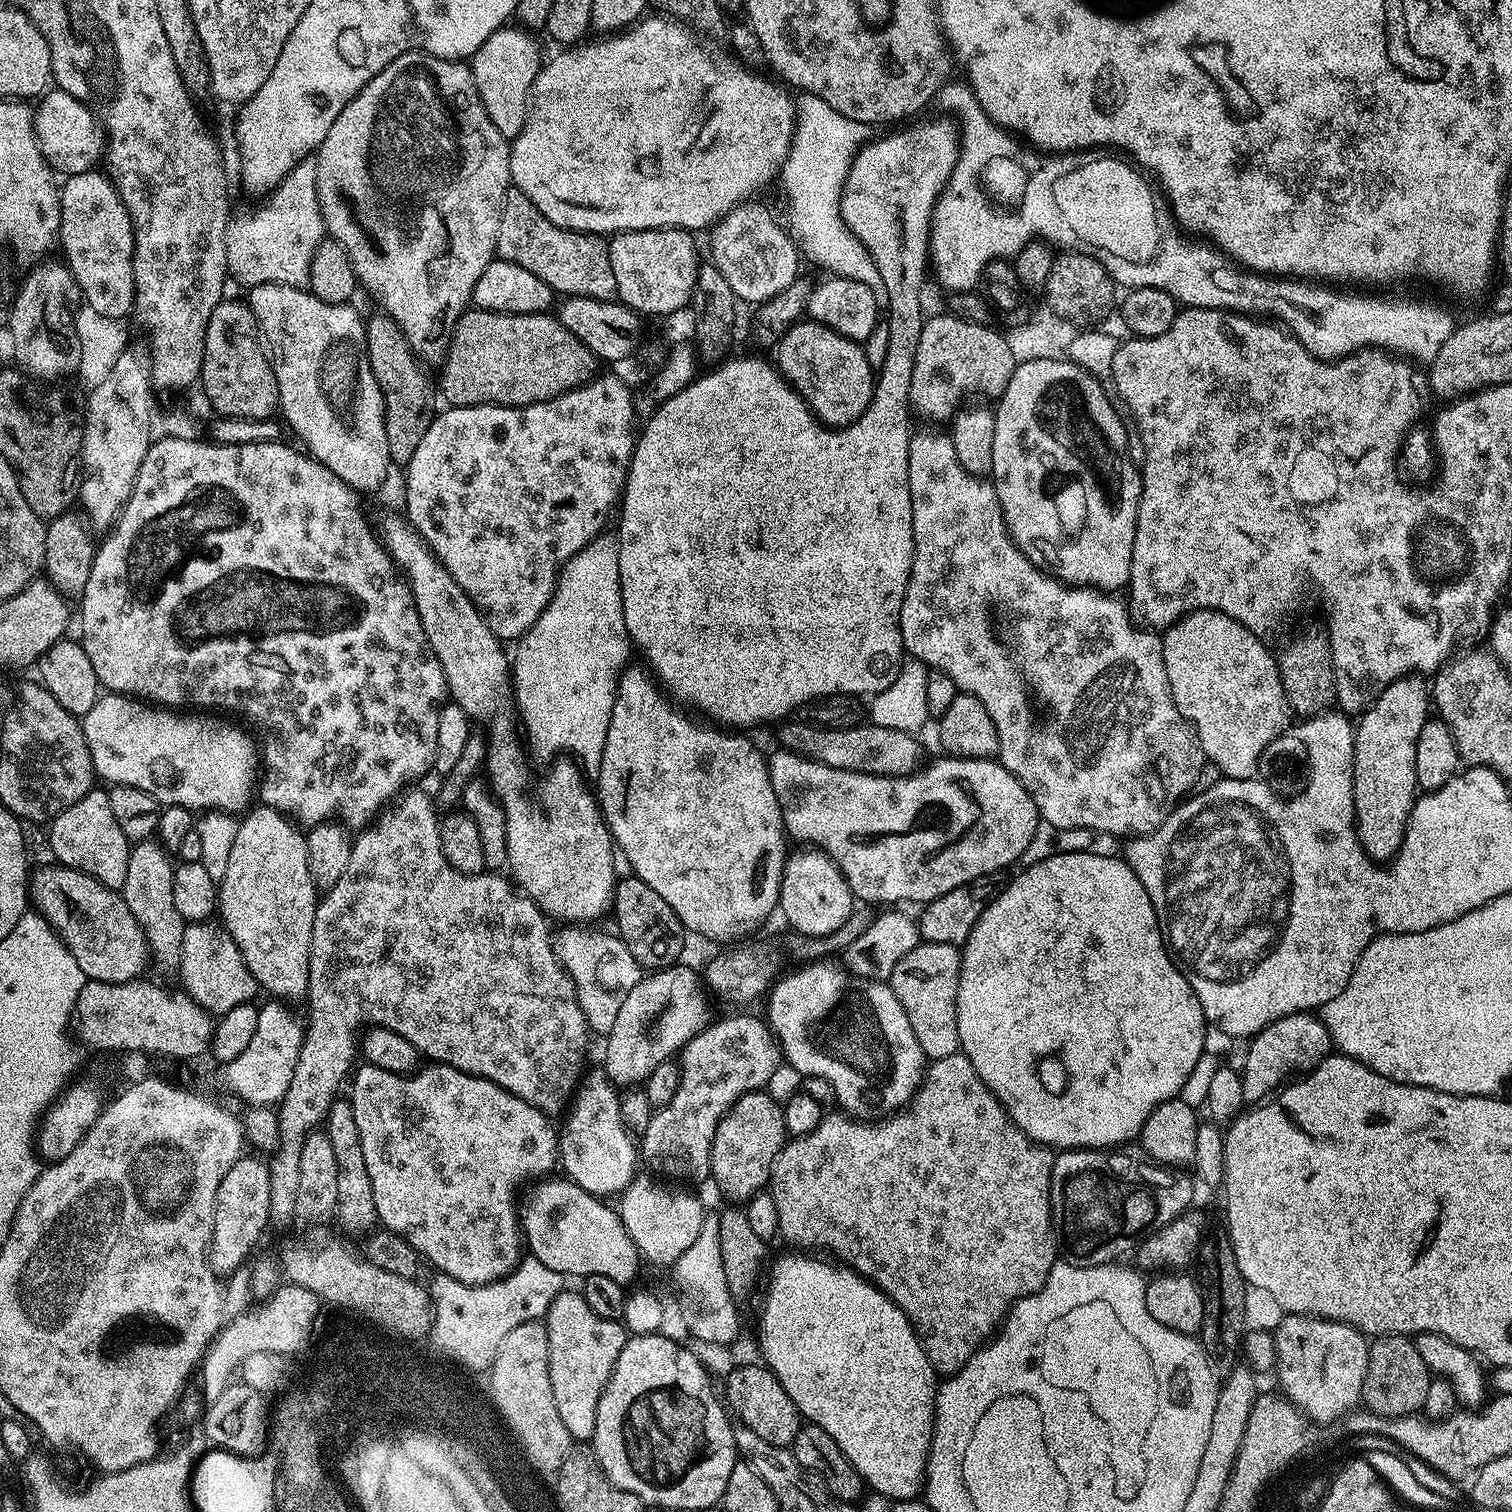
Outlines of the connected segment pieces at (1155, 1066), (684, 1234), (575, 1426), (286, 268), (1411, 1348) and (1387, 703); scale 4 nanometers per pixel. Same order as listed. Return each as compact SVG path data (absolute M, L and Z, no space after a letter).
M1089 850L1087 852L1059 852L1050 858L1046 858L1037 864L1029 864L1020 872L1004 889L997 891L993 899L989 900L988 905L984 908L983 914L978 918L978 922L974 926L974 930L970 934L970 938L962 945L962 955L960 957L960 989L956 995L956 1017L958 1018L958 1038L960 1039L960 1052L970 1058L970 1062L974 1066L974 1070L978 1070L978 1078L982 1078L982 1082L986 1082L986 1086L1000 1099L1000 1104L1008 1112L1011 1118L1023 1132L1031 1140L1037 1144L1045 1145L1053 1150L1075 1150L1077 1148L1095 1148L1097 1150L1108 1150L1113 1146L1124 1146L1127 1140L1135 1141L1140 1135L1142 1126L1146 1122L1146 1118L1150 1118L1150 1114L1158 1105L1167 1100L1174 1100L1179 1097L1182 1086L1186 1082L1186 1078L1190 1078L1190 1070L1194 1070L1194 1066L1198 1066L1198 1058L1205 1055L1204 1048L1204 1028L1206 1029L1206 1021L1204 1011L1202 1010L1202 1002L1198 1002L1198 994L1194 994L1194 990L1190 986L1190 982L1186 982L1184 975L1176 969L1176 965L1172 963L1170 949L1166 943L1165 936L1160 932L1160 923L1154 914L1154 906L1150 902L1150 894L1146 894L1146 886L1142 886L1142 882L1138 878L1138 874L1134 874L1134 870L1128 864L1127 859L1116 856L1103 856L1097 850Z
M637 1174L624 1188L618 1203L620 1221L626 1226L636 1251L645 1261L653 1260L665 1266L675 1264L678 1258L682 1258L682 1254L686 1254L694 1238L698 1238L698 1230L702 1230L706 1215L703 1202L691 1196L688 1193L691 1191L675 1192L672 1188L675 1187L661 1182L655 1175Z
M563 1290L554 1298L546 1315L548 1330L548 1365L550 1366L550 1382L554 1390L554 1406L558 1406L558 1415L572 1435L573 1441L591 1441L598 1414L598 1402L604 1393L604 1387L612 1376L614 1366L618 1362L618 1354L622 1354L622 1346L626 1339L626 1329L619 1320L607 1321L594 1314L586 1304L579 1291Z
M307 159L300 161L295 167L292 168L292 171L288 173L281 181L277 188L273 189L268 195L268 199L264 205L262 205L256 213L253 214L249 220L236 220L236 218L229 219L228 229L226 230L226 260L228 268L228 276L231 279L235 279L240 282L244 288L249 288L254 285L262 284L280 284L290 286L291 288L303 288L305 289L308 286L309 282L309 272L311 270L313 257L317 252L318 247L321 245L326 236L326 229L324 226L324 218L321 216L320 208L320 199L317 197L317 172L316 164L313 159Z
M1377 1336L1368 1346L1368 1365L1366 1378L1362 1382L1362 1404L1365 1409L1378 1412L1382 1416L1410 1416L1421 1411L1428 1400L1432 1388L1433 1373L1429 1372L1422 1354L1418 1354L1415 1339L1406 1336Z
M1413 674L1396 680L1369 708L1365 708L1355 725L1354 806L1356 833L1360 845L1371 860L1391 861L1404 841L1404 831L1418 799L1414 754L1418 734L1430 718L1430 684L1423 675Z

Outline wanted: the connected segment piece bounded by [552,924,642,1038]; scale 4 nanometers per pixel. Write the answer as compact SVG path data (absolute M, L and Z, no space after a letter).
M580 924L559 928L562 929L556 930L552 937L554 956L575 984L579 1005L587 1016L589 1031L606 1038L614 1028L615 1019L627 995L642 979L641 966L615 933L590 930L588 928L591 927Z

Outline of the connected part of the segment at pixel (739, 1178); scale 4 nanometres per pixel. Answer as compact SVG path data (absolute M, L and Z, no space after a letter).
M768 1090L748 1092L718 1122L710 1162L711 1179L732 1202L747 1202L769 1183L772 1163L786 1143L784 1110Z

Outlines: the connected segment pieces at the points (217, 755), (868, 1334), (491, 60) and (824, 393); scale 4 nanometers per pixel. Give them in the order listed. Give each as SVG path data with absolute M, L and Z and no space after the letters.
M101 695L91 710L82 717L86 746L90 750L97 777L101 781L108 780L109 785L125 784L146 790L146 794L154 797L161 806L173 804L193 810L243 813L249 807L248 799L251 796L253 799L254 781L258 776L258 758L254 753L253 743L251 746L245 734L239 732L234 725L223 724L220 720L203 720L200 716L203 715L165 710L131 696Z
M798 1254L802 1256L780 1256L772 1264L772 1273L768 1276L768 1293L764 1296L764 1309L760 1312L760 1352L763 1363L769 1372L778 1378L778 1382L782 1386L782 1390L786 1390L786 1394L790 1394L790 1402L794 1402L794 1406L800 1411L801 1417L809 1424L817 1424L822 1430L826 1430L826 1434L830 1434L830 1438L834 1438L834 1442L838 1442L838 1450L842 1450L842 1454L846 1454L846 1458L854 1466L854 1470L858 1470L858 1474L864 1480L865 1485L875 1495L888 1496L891 1500L911 1500L919 1497L922 1492L924 1482L924 1468L928 1465L928 1451L932 1445L932 1423L936 1417L936 1389L938 1387L938 1373L932 1368L932 1364L928 1361L928 1356L922 1350L920 1339L916 1336L912 1323L906 1318L906 1314L900 1309L881 1288L877 1288L871 1280L865 1280L858 1272L853 1272L851 1268L839 1263L833 1262L831 1259L819 1260L818 1257L812 1256L816 1254Z
M505 26L490 34L490 38L486 38L486 42L482 42L482 46L470 58L472 77L482 98L482 106L486 106L490 122L494 122L494 126L498 126L500 133L510 142L516 139L528 121L532 87L542 67L540 48L532 37L535 35L512 27Z
M804 318L779 337L776 346L774 363L780 375L799 392L820 423L845 428L870 406L874 391L874 369L857 341L838 334L825 324Z

